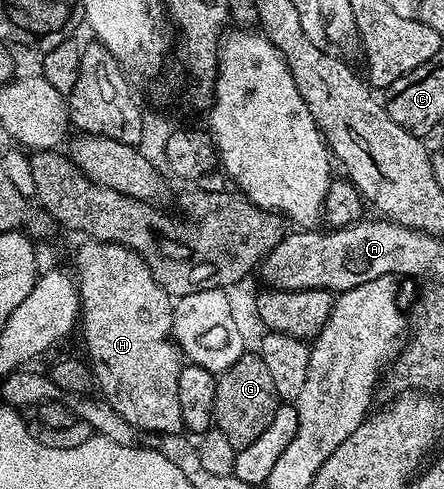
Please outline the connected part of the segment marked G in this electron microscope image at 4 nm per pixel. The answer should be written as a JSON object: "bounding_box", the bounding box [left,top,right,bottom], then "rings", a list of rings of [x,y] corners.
{"bounding_box":[212,351,281,450],"rings":[[[246,351],[229,369],[216,377],[216,394],[214,395],[214,411],[212,420],[214,428],[226,435],[230,447],[242,450],[250,447],[270,422],[281,405],[278,390],[274,388],[274,379],[260,358],[259,352]]]}

